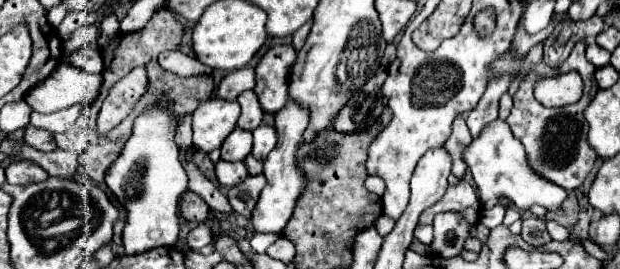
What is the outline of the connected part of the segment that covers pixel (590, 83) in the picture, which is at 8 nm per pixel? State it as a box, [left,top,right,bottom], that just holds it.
[507,41,599,191]

